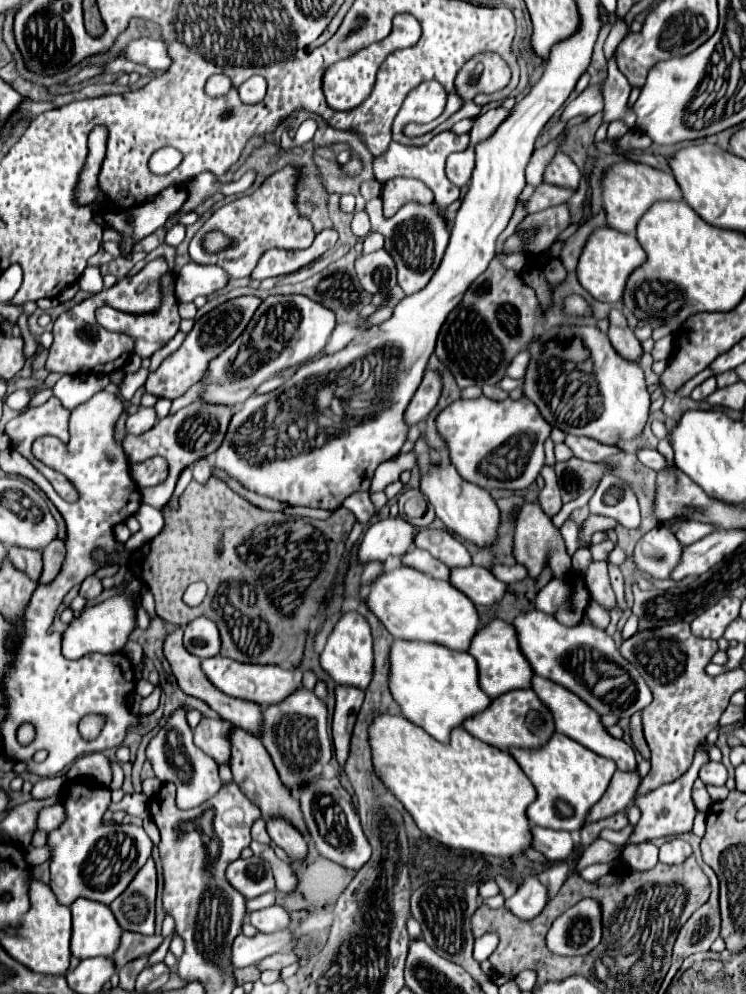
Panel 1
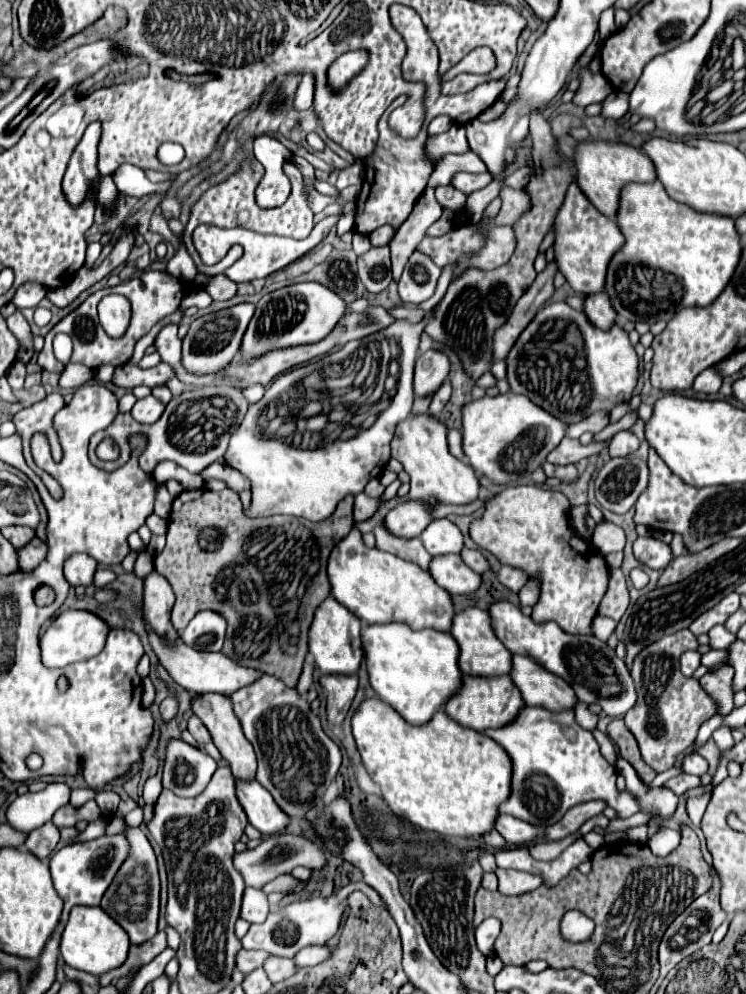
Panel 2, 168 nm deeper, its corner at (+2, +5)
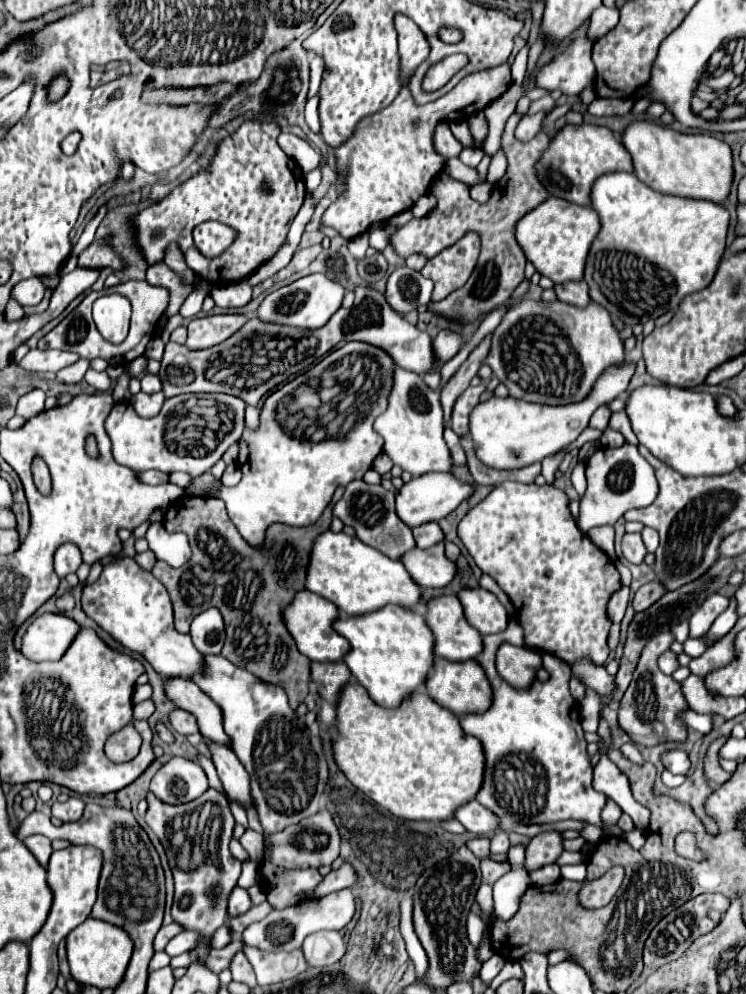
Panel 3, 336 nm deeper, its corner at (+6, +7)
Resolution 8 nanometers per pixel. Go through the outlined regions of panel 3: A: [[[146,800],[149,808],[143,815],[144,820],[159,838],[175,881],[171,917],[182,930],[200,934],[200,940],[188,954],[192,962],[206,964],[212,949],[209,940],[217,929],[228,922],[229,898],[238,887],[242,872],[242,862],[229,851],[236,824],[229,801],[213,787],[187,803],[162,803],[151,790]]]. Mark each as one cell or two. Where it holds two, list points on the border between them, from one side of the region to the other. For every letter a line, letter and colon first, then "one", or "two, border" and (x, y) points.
A: one

